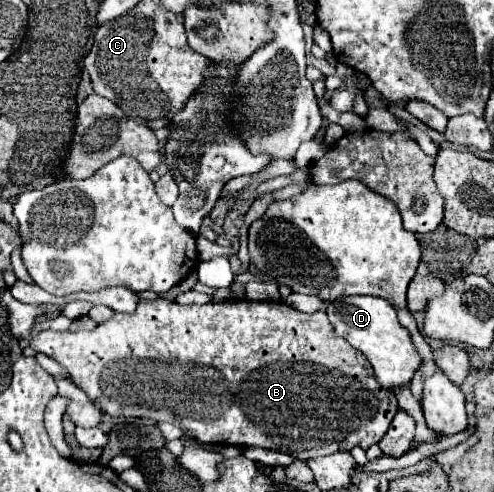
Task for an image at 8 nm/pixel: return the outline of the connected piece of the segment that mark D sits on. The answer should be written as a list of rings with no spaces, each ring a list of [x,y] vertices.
[[[343,297],[337,301],[327,303],[327,315],[335,329],[335,333],[351,343],[357,351],[361,351],[375,371],[375,379],[387,387],[403,387],[411,381],[413,373],[417,371],[421,357],[415,351],[409,331],[399,325],[397,313],[393,307],[381,297]]]

